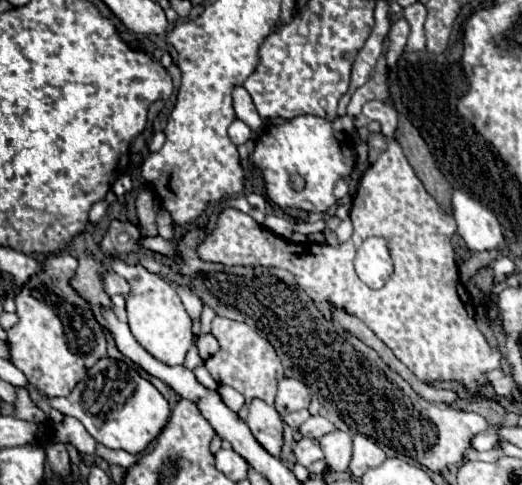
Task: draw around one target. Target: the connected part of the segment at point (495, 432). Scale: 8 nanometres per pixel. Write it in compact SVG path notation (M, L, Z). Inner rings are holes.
M497 423L497 425L491 425L487 431L483 431L481 435L477 435L473 439L473 449L477 451L489 451L495 443L499 443L499 429L503 427L503 423Z

